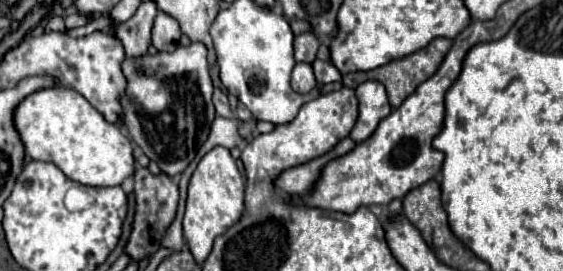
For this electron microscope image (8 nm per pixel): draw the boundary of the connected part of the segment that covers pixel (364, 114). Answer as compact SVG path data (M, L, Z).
M365 81L355 91L359 99L359 119L349 137L355 143L361 143L371 137L379 121L391 113L391 105L387 101L385 87L379 81Z

